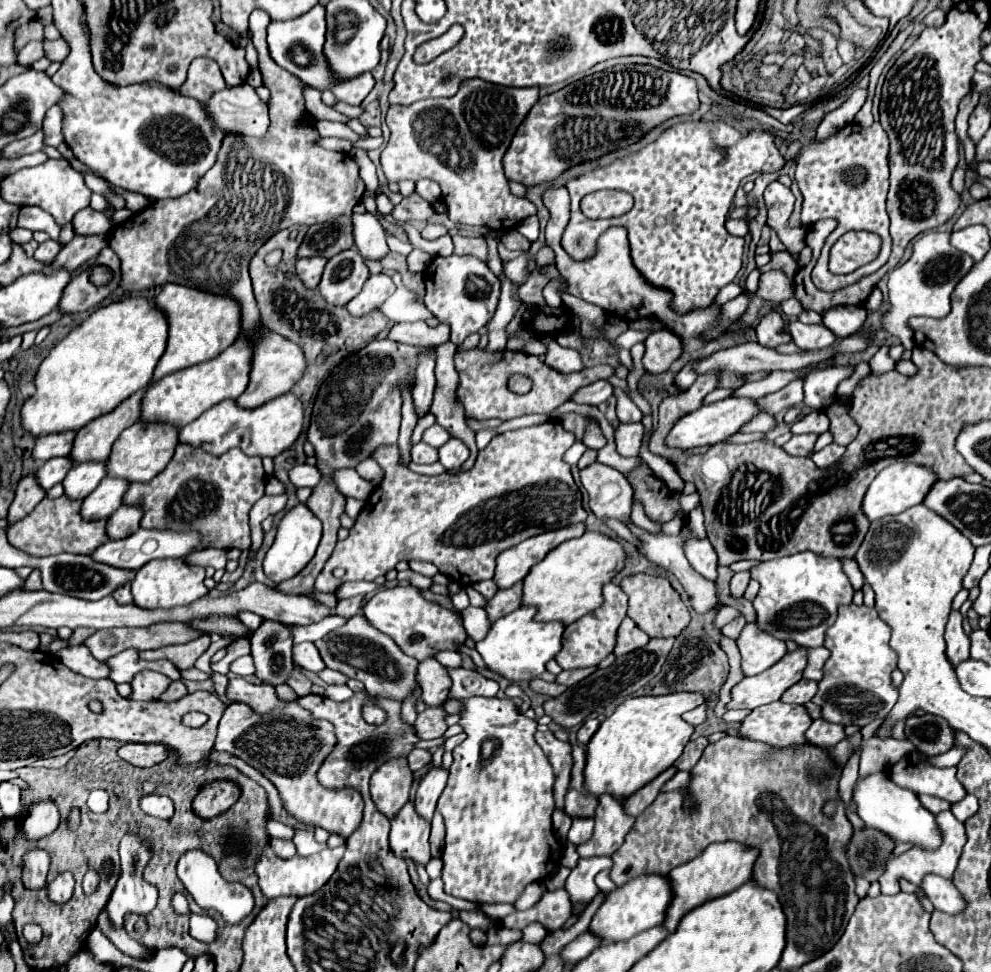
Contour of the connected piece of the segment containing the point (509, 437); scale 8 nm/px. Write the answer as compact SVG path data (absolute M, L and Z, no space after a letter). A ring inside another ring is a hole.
M559 420L503 432L495 436L485 450L479 452L479 458L471 470L443 472L435 478L415 474L405 464L401 464L401 452L397 444L377 448L375 456L371 458L383 468L385 476L381 484L371 492L349 536L335 546L331 560L327 560L323 572L317 576L315 588L319 592L333 594L343 582L375 580L379 576L385 576L401 560L431 562L439 568L441 574L449 576L459 586L471 586L475 582L493 578L495 558L501 550L511 548L541 532L559 530L587 520L587 512L581 506L581 492L571 476L571 466L563 464L563 454L567 452L567 448L571 448L573 442L575 436L567 432L559 424ZM550 480L557 480L557 492L529 492L529 488Z

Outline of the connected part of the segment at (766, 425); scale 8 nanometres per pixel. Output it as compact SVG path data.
M759 414L755 416L755 420L743 424L743 428L739 432L767 432L775 426L775 418L769 414Z

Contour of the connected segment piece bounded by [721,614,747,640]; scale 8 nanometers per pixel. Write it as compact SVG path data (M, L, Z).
M739 614L733 622L729 622L721 632L725 634L725 636L729 636L729 638L733 638L733 640L737 640L737 636L739 636L739 632L743 630L743 624L747 624L747 620L745 620L745 616L743 614Z

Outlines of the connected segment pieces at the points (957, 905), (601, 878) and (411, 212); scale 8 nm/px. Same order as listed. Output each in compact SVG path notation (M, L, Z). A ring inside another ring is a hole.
M925 876L921 888L927 892L929 900L933 902L935 908L939 908L941 912L947 914L957 914L965 908L963 898L959 896L959 892L955 890L953 882L947 878L939 878L939 876Z
M603 870L600 873L598 873L595 877L595 882L598 888L605 894L608 894L616 888L614 882L611 881L609 877L609 870Z
M413 194L409 198L403 198L401 204L393 208L393 218L399 220L399 222L427 220L429 216L433 216L433 208L419 194Z

